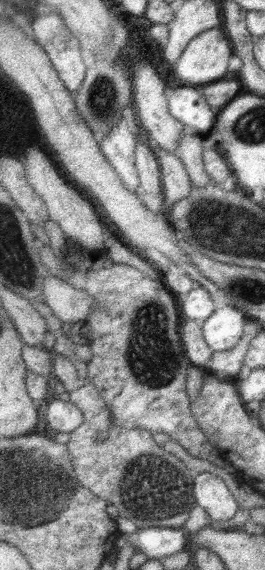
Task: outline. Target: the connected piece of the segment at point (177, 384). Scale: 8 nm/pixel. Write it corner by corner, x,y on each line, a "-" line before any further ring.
75,242
67,252
55,256
69,266
69,276
61,280
95,298
95,308
85,320
91,332
87,342
91,350
87,378
91,380
89,384
99,390
103,402
107,402
111,422
125,430
143,428
151,434
167,434
171,442
183,446
191,456
207,460
243,482
239,472
227,464
219,448
209,442
191,414
191,400
187,396
187,372
191,362
177,334
183,320
179,316
179,298
171,294
161,280
149,280
135,268
113,264
103,252
85,250

